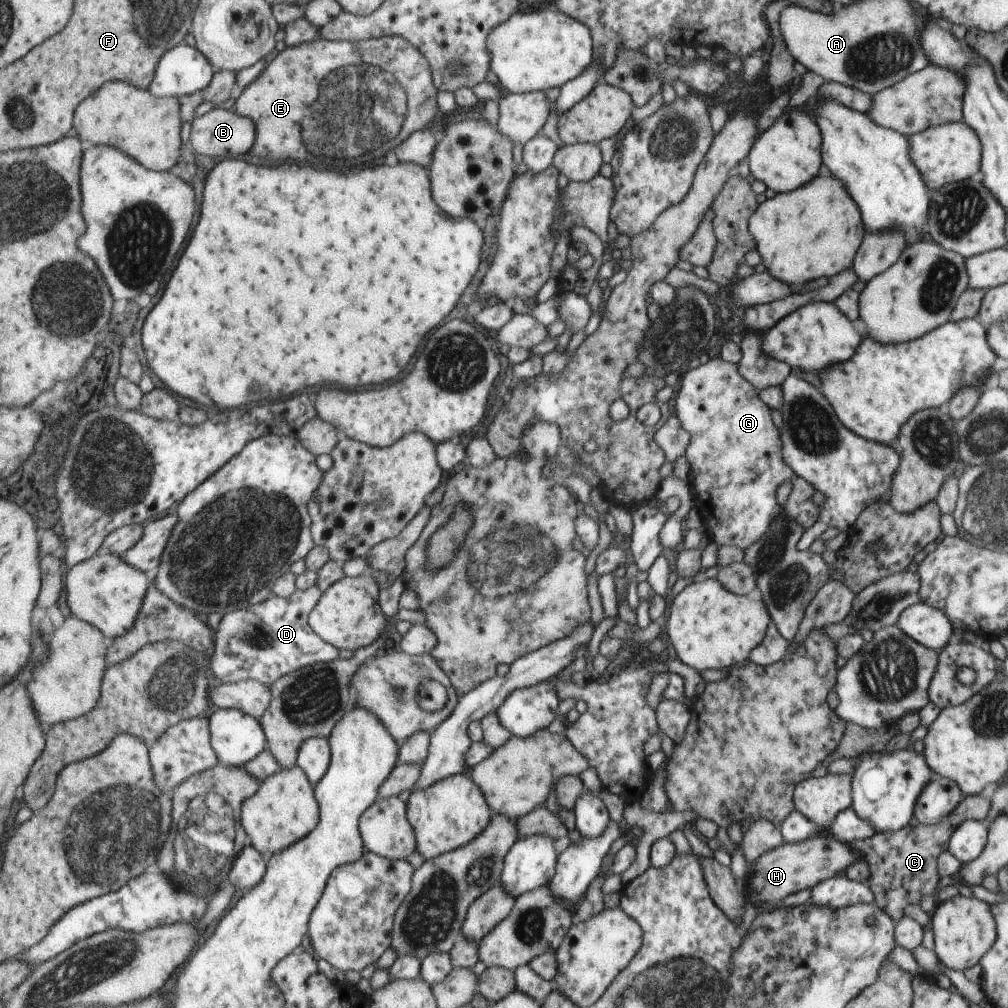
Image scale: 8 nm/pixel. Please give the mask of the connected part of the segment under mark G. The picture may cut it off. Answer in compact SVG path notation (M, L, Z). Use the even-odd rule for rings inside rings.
M719 355L697 368L683 371L674 406L680 424L691 434L691 442L685 455L691 468L687 481L694 492L703 524L711 540L719 547L737 546L744 551L768 534L772 528L772 520L776 520L780 514L786 514L792 522L798 522L805 531L820 520L820 505L813 501L815 486L800 478L788 464L784 464L782 440L772 422L770 407L763 400L758 402L756 387L738 372L736 364ZM784 482L792 484L792 492L786 504L781 506L776 501L776 492Z

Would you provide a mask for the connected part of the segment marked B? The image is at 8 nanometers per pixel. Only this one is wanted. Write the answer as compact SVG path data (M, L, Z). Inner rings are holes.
M216 106L215 109L194 120L190 147L204 157L218 158L221 161L250 153L255 147L258 135L258 125L253 118Z

